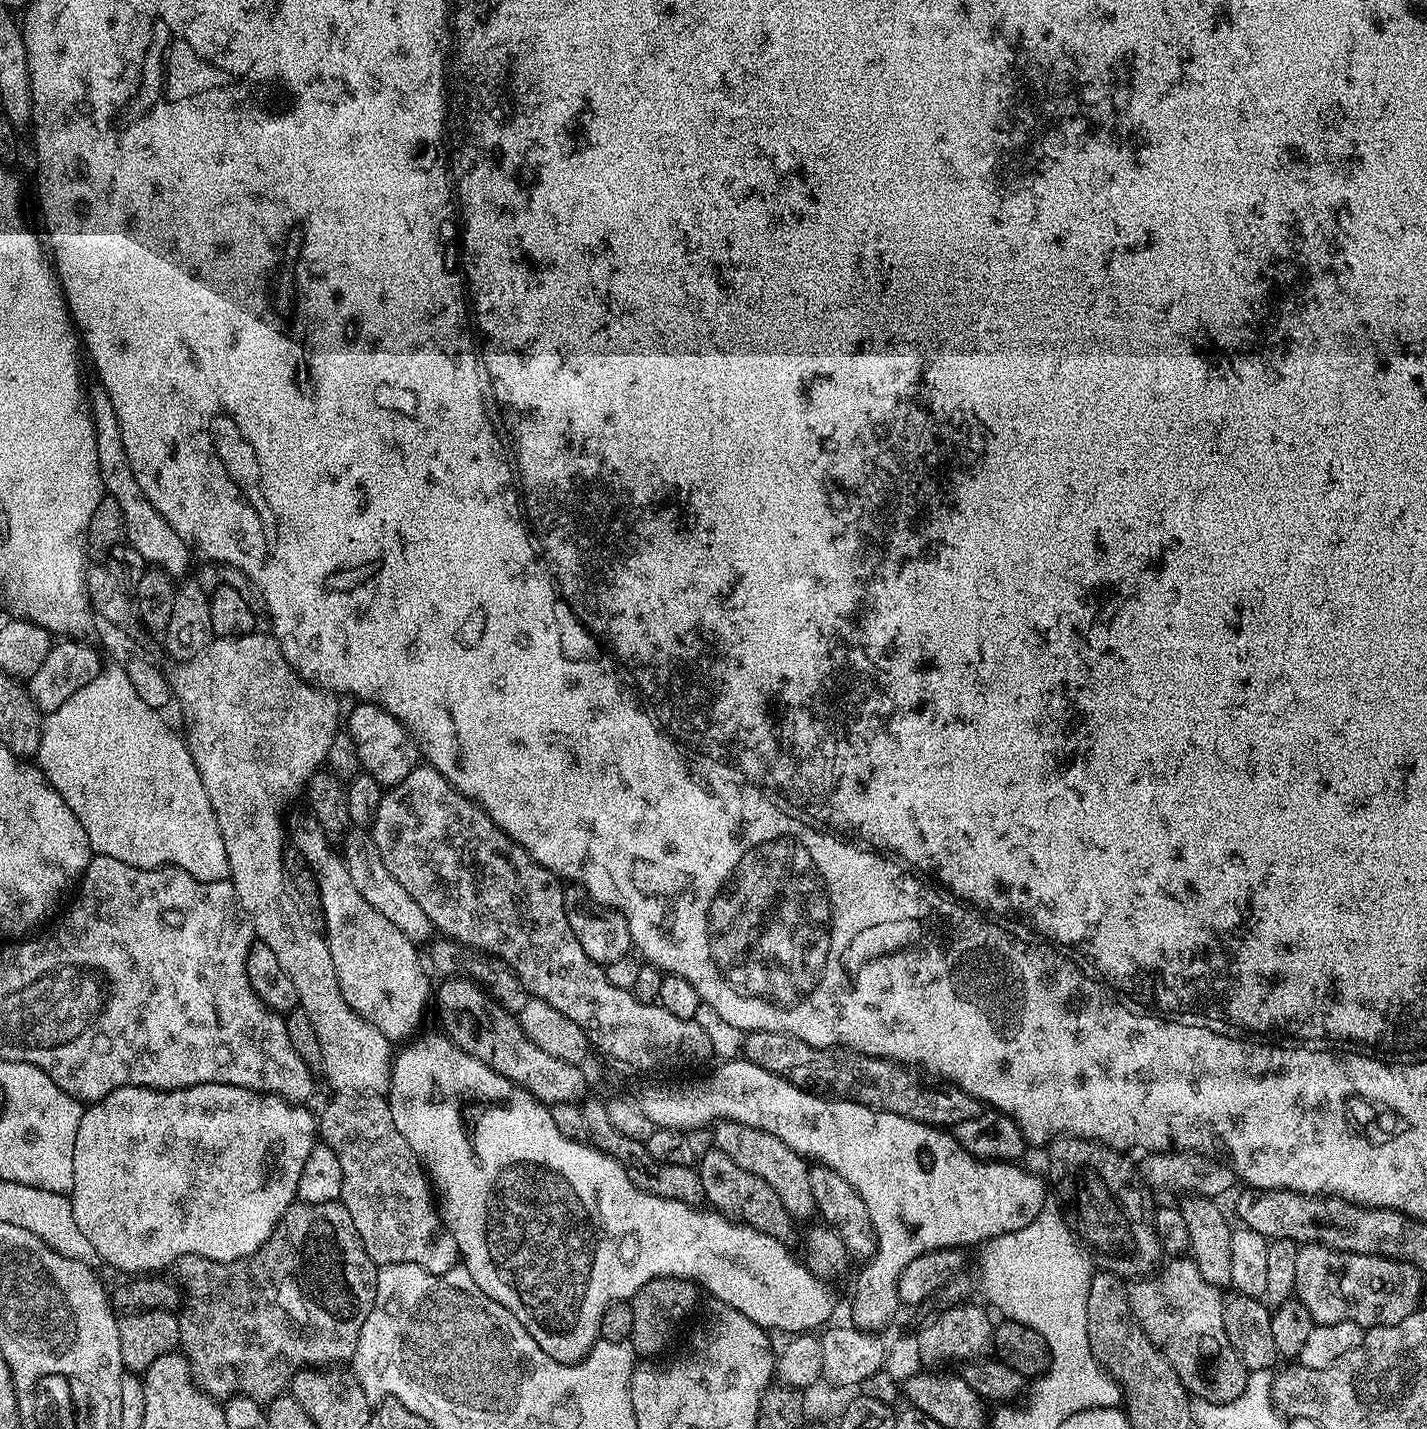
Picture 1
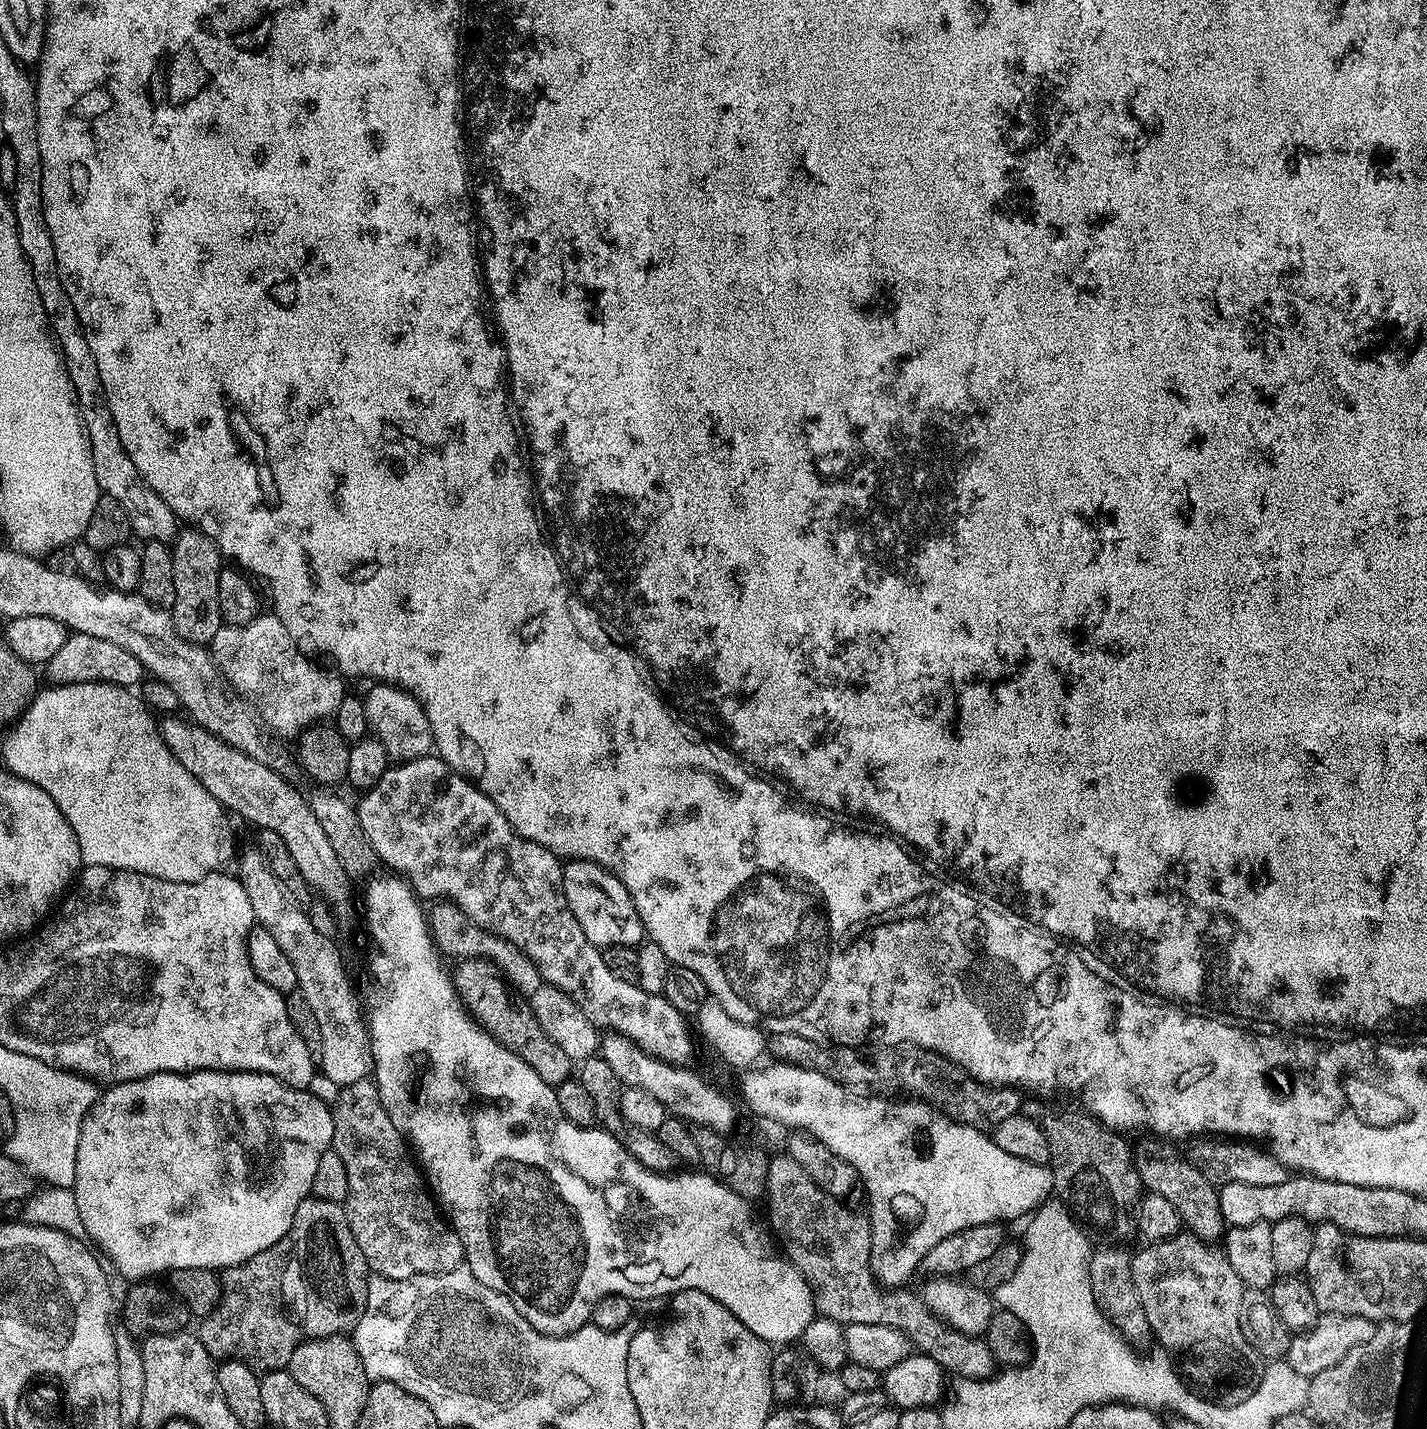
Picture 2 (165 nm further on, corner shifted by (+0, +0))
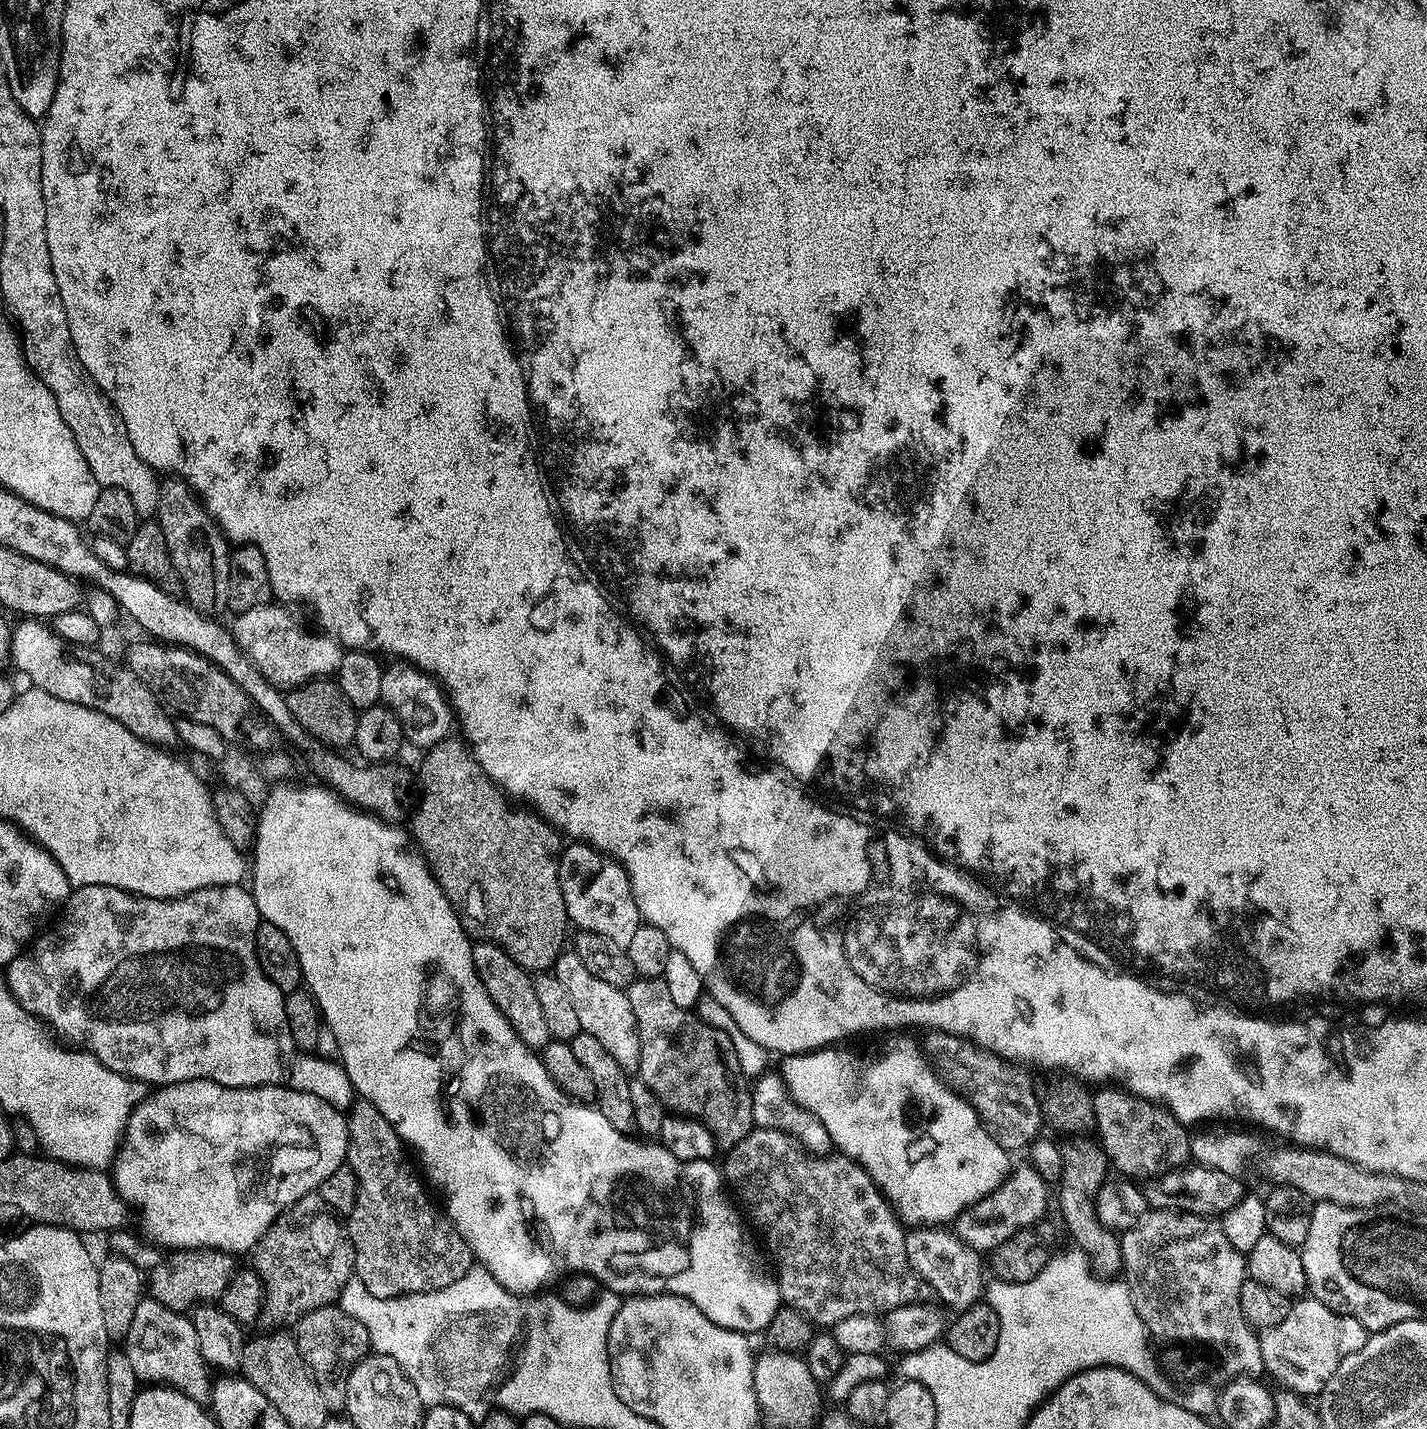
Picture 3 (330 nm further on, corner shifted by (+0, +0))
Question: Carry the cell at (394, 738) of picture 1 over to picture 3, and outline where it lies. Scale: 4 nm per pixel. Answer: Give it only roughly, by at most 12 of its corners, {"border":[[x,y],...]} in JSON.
{"border":[[407,662],[382,674],[381,701],[409,745],[427,750],[454,728],[443,688]]}

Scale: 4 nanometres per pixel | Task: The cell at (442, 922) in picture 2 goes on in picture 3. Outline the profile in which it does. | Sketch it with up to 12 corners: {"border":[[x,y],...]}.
{"border":[[467,743],[427,749],[410,835],[476,942],[530,974],[570,929],[561,833]]}

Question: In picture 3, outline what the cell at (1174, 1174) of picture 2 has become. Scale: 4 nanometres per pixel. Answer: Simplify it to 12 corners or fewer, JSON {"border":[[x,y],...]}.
{"border":[[1119,1086],[1092,1092],[1109,1165],[1140,1182],[1185,1167],[1189,1129]]}

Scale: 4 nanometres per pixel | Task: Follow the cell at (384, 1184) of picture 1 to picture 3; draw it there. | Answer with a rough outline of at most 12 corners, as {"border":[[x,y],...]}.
{"border":[[347,1109],[355,1276],[374,1298],[450,1286],[474,1257],[400,1135]]}

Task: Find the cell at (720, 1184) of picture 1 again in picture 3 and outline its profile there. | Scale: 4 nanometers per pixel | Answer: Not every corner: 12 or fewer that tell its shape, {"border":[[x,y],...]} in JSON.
{"border":[[663,978],[626,991],[639,1079],[721,1149],[754,1127],[730,1034]]}

